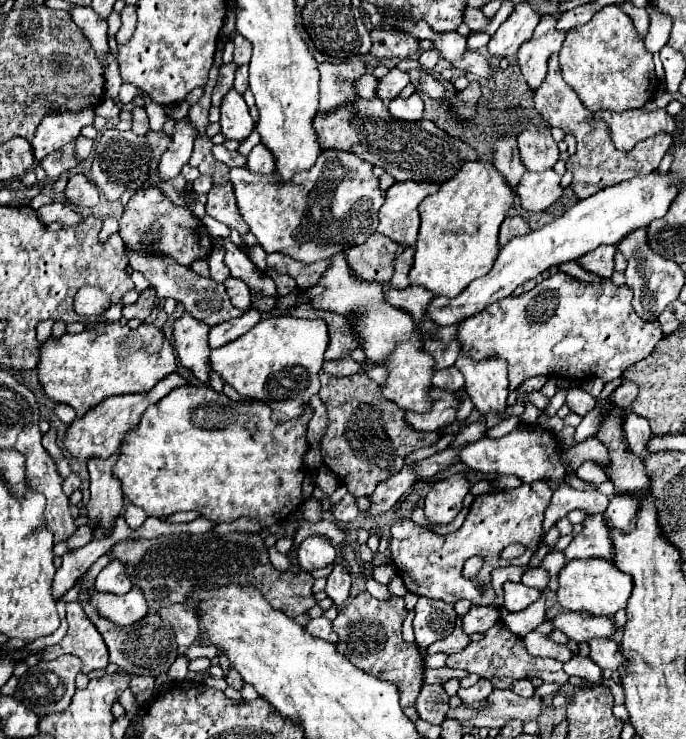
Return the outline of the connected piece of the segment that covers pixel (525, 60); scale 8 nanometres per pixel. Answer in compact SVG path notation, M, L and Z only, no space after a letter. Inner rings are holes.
M556 13L542 15L532 39L522 43L522 49L518 51L522 75L530 83L532 91L538 89L546 77L546 61L550 59L550 53L558 53L566 39L566 31L556 29L558 19L560 15Z

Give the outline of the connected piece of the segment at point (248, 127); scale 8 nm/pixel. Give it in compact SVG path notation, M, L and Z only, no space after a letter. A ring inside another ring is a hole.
M234 89L228 91L228 95L222 99L220 111L222 111L220 127L222 127L222 135L226 139L242 141L252 133L254 119L250 117L248 107L246 107L240 93L236 93Z

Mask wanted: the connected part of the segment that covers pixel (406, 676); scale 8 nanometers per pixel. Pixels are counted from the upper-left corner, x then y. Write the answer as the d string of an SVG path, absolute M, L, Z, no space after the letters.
M358 593L342 605L338 617L332 621L332 629L338 635L338 651L346 653L346 659L386 681L394 681L400 693L400 705L414 705L420 687L424 683L424 657L416 643L402 639L402 621L408 609L404 597L390 595L390 599L374 599L370 593Z

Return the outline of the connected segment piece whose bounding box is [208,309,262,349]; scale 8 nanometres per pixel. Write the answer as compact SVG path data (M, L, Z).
M250 309L250 311L244 311L244 315L240 315L238 319L230 319L226 323L220 323L216 327L210 329L210 347L222 347L226 345L228 341L234 341L236 337L244 335L246 331L250 331L258 321L262 319L262 313L258 309Z

